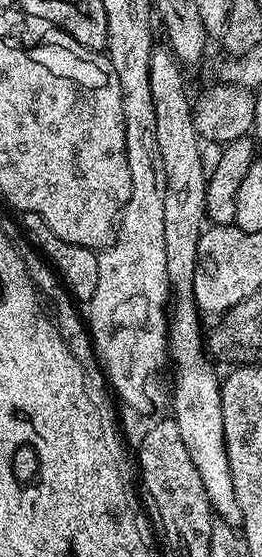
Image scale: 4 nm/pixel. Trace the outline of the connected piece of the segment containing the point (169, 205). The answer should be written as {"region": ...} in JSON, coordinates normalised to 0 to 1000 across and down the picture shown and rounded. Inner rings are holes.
{"region":[[[580,88],[569,108],[569,158],[584,172],[584,201],[599,208],[599,259],[607,260],[607,291],[622,296],[630,320],[630,474],[637,476],[637,510],[660,522],[660,535],[683,544],[656,548],[645,557],[645,583],[637,605],[645,609],[645,643],[668,650],[668,738],[660,749],[679,772],[691,774],[691,792],[706,806],[752,833],[752,849],[767,855],[767,869],[782,869],[782,883],[805,899],[817,928],[840,937],[912,948],[927,943],[920,905],[905,905],[905,876],[889,876],[889,847],[874,847],[874,819],[859,811],[859,765],[844,761],[844,691],[840,673],[821,673],[809,645],[782,627],[782,587],[767,558],[744,548],[737,524],[737,496],[744,494],[744,469],[752,467],[752,438],[779,417],[790,399],[782,373],[782,345],[790,343],[794,305],[775,300],[779,271],[767,268],[767,250],[744,235],[744,206],[733,178],[714,178],[714,162],[698,156],[698,133],[687,113],[649,88]]]}

